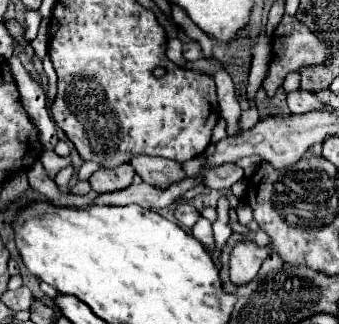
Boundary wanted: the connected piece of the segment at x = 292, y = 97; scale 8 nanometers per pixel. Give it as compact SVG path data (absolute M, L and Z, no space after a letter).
M302 89L290 91L290 93L286 95L286 101L288 101L288 107L290 107L290 111L292 111L294 115L314 111L314 109L318 109L318 107L322 105L310 91L302 91Z

